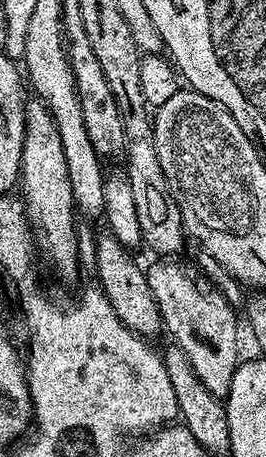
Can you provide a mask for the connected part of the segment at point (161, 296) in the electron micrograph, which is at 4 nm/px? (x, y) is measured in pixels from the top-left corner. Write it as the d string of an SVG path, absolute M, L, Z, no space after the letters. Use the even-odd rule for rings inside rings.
M160 258L154 262L156 263L151 267L147 267L145 276L150 284L151 293L154 294L155 301L158 302L159 312L162 314L165 331L169 332L172 336L170 338L179 345L182 351L184 351L186 358L190 358L190 366L194 366L194 374L198 374L198 378L202 382L202 386L206 386L206 390L210 390L210 394L214 394L221 398L227 397L230 386L234 382L234 374L242 363L242 355L240 356L240 348L238 346L238 318L233 306L220 291L212 288L206 281L197 278L197 276L186 265L178 263L178 260L172 258Z

